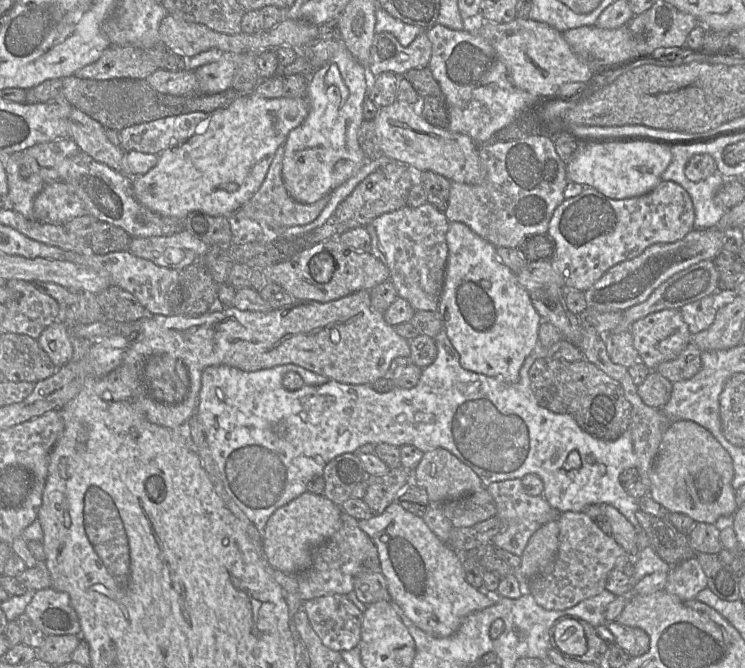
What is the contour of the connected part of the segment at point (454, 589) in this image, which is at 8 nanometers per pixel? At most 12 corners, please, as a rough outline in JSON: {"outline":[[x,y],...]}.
{"outline":[[396,501],[358,526],[390,600],[429,635],[451,636],[495,603],[463,555]]}

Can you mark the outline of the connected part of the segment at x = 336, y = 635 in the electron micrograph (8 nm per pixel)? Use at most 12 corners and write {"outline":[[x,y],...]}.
{"outline":[[345,594],[305,601],[330,649],[359,646],[363,612]]}

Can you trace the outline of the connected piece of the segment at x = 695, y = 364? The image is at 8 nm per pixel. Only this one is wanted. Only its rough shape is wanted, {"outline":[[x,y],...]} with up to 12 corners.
{"outline":[[690,343],[655,371],[672,383],[701,369],[702,351]]}

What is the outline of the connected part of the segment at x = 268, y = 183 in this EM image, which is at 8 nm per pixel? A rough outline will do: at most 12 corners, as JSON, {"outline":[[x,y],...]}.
{"outline":[[285,143],[257,192],[238,211],[264,238],[314,221],[327,205],[290,196],[282,178]]}

